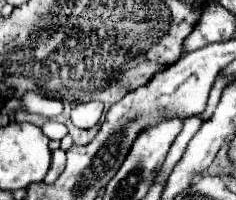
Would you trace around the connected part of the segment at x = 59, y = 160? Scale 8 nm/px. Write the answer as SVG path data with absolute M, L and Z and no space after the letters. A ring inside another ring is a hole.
M54 150L54 152L52 152L50 170L48 170L44 182L56 182L58 176L62 174L64 166L66 166L66 154L64 154L62 150Z

